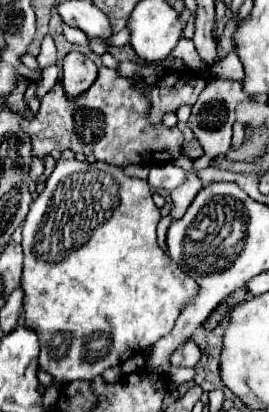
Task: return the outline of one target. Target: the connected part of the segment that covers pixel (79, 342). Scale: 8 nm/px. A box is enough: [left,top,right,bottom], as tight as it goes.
[21,158,199,382]

